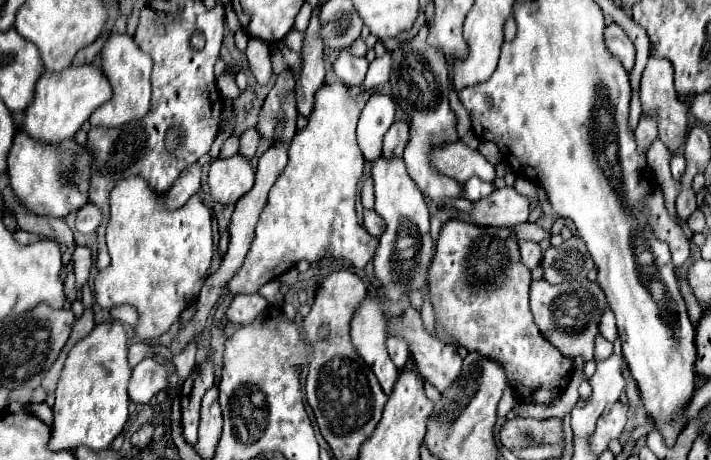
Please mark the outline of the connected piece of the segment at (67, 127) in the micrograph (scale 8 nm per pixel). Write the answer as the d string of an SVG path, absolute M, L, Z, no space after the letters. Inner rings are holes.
M70 65L60 73L44 71L36 83L32 103L24 111L22 131L28 137L42 141L46 145L58 145L64 139L72 139L76 131L82 127L82 123L92 115L92 111L110 97L112 97L112 87L104 77L104 73L100 71L100 67Z

